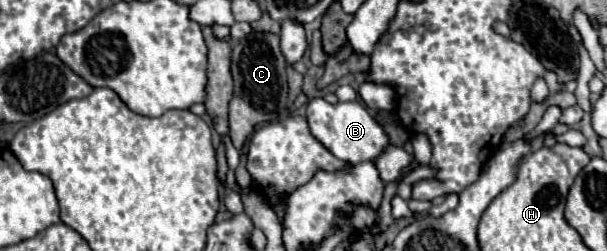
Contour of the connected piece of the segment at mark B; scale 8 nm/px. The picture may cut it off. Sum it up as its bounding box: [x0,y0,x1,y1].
[307,97,389,165]

